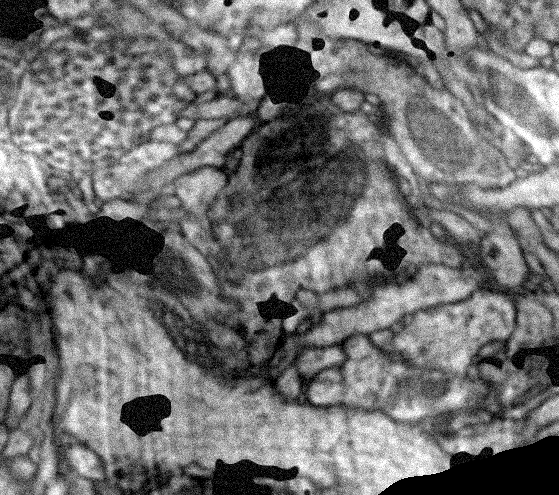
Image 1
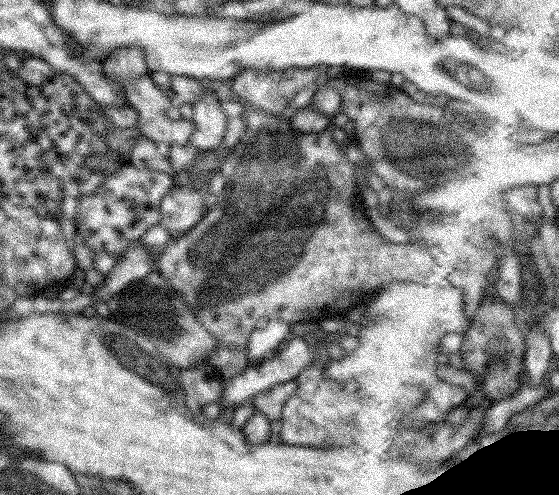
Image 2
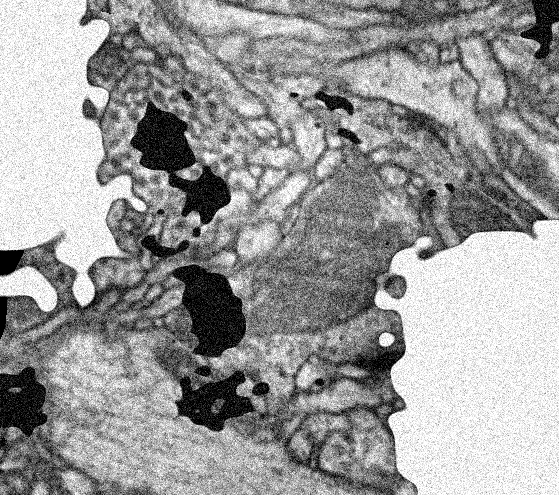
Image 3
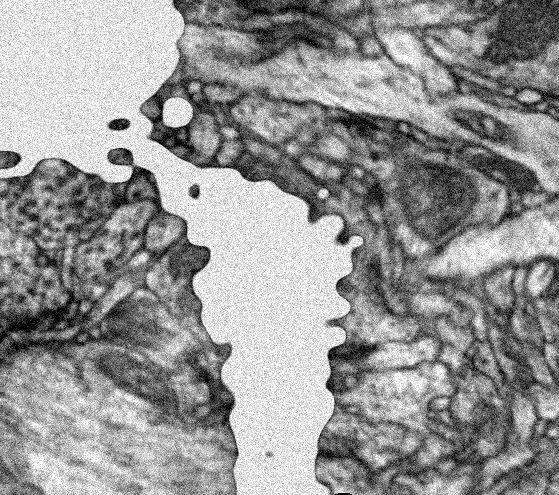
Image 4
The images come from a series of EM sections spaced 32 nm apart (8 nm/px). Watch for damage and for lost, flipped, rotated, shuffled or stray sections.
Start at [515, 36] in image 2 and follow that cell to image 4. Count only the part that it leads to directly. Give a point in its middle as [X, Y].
[528, 96]

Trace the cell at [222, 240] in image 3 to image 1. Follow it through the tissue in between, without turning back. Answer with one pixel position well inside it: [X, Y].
[120, 181]

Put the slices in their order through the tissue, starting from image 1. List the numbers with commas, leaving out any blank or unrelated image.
1, 3, 4, 2

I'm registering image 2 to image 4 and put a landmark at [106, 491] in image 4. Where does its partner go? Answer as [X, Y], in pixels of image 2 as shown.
[112, 465]

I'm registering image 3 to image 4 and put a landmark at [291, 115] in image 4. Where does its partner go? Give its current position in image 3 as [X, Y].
[360, 109]

